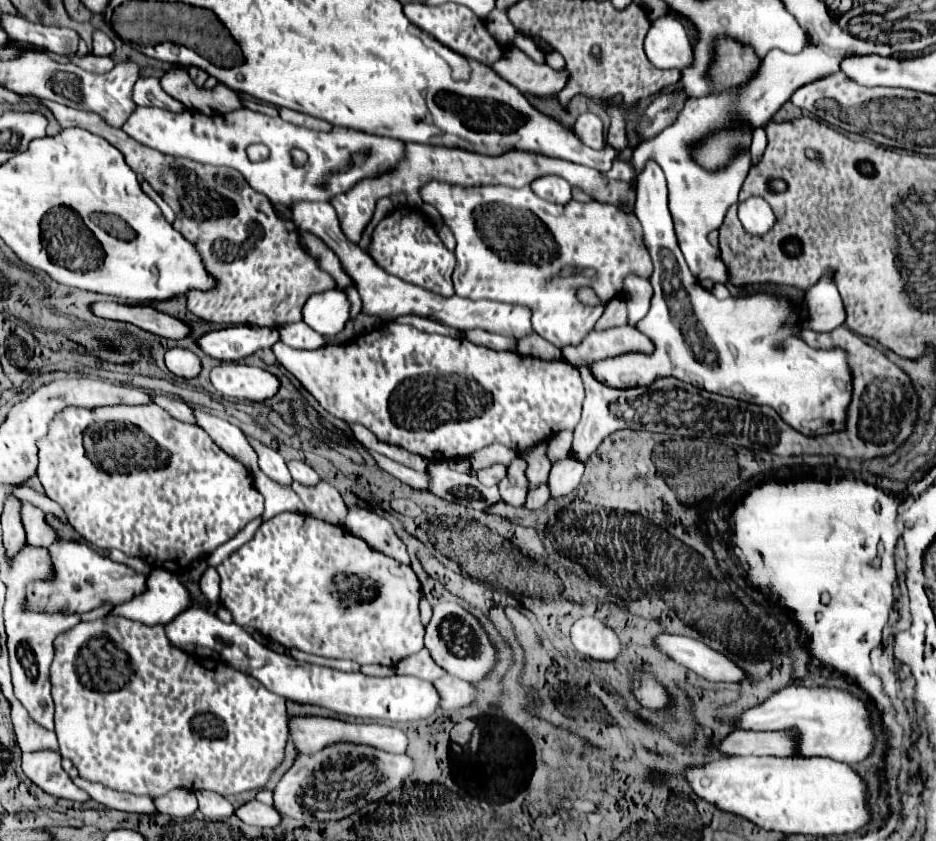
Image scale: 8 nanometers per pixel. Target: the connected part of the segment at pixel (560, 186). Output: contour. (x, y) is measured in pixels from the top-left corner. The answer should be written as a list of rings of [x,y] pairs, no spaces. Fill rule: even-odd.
[[[546,175],[546,177],[540,177],[540,179],[534,179],[530,183],[530,189],[540,197],[540,199],[546,199],[550,203],[568,203],[572,199],[570,191],[570,183],[566,179],[560,179],[558,175]]]

